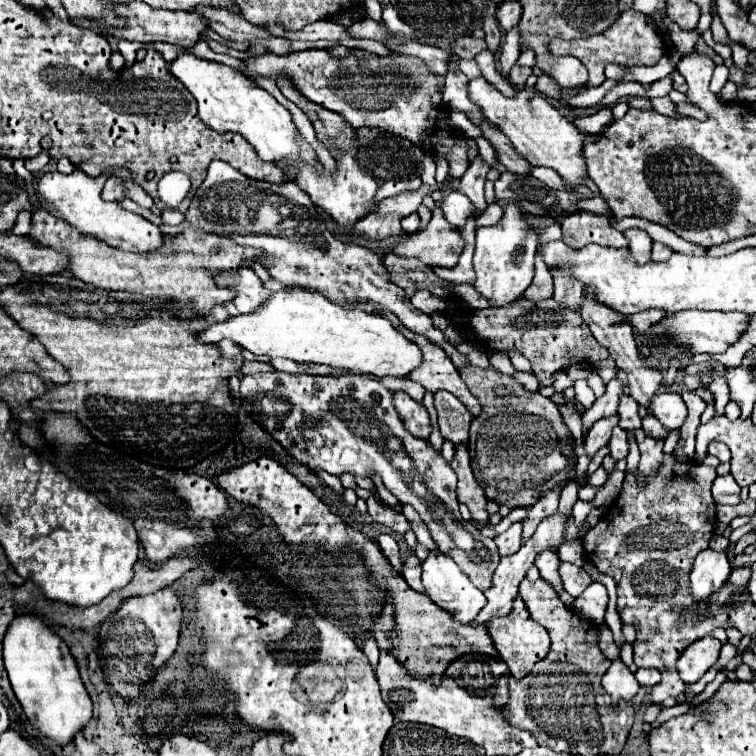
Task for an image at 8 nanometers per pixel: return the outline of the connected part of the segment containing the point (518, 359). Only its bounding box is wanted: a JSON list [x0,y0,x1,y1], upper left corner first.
[508,351,533,374]

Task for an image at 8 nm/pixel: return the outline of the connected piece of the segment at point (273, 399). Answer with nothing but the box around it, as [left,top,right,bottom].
[241,372,501,588]

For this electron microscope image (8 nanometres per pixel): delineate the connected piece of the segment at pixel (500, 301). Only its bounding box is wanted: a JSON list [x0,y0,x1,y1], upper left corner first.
[473,202,537,308]

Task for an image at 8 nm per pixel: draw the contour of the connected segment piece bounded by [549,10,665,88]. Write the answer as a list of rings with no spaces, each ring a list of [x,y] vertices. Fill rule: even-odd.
[[[625,10],[619,20],[607,28],[607,32],[599,34],[599,36],[589,36],[589,38],[581,38],[581,40],[561,40],[555,38],[549,44],[551,52],[557,56],[565,56],[571,54],[575,58],[579,58],[587,70],[589,70],[589,84],[587,88],[593,86],[601,86],[605,82],[605,66],[607,64],[623,64],[623,66],[655,66],[659,62],[659,58],[665,54],[665,42],[661,38],[661,34],[651,28],[645,22],[645,14],[637,12],[637,10]]]

